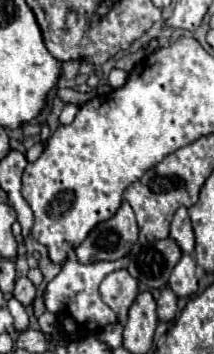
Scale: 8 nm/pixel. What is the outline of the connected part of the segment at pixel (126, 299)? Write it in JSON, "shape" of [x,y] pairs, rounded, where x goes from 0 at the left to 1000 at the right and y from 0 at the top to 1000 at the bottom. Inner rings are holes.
{"shape":[[[542,763],[477,791],[467,836],[486,859],[505,859],[542,881],[551,910],[589,915],[598,876],[645,836],[645,791],[617,785],[598,763]]]}

